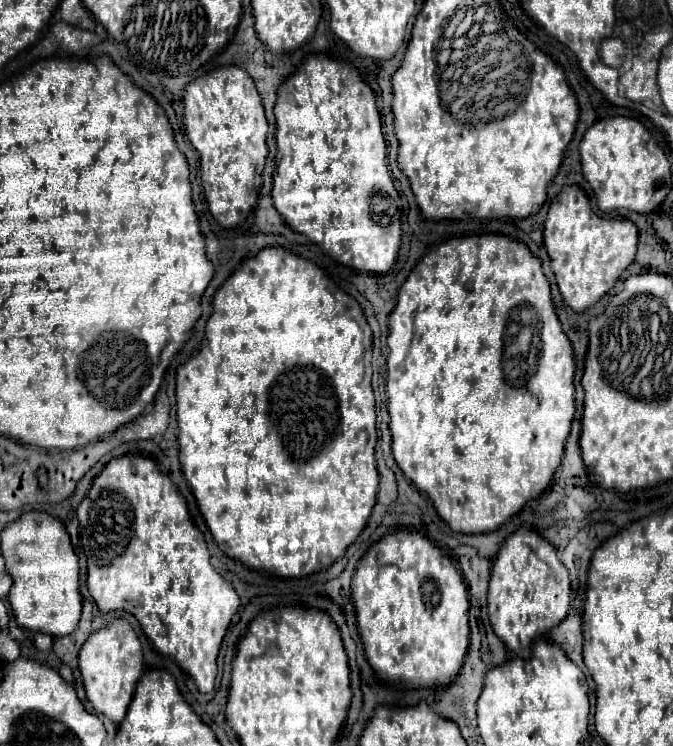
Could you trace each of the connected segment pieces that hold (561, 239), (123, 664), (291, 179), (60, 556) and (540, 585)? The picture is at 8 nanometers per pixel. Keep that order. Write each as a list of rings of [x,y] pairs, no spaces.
[[[565,186],[549,208],[543,244],[565,304],[575,312],[585,312],[615,288],[621,274],[635,260],[637,226],[631,220],[597,216],[579,186]]]
[[[115,620],[107,628],[93,632],[79,652],[79,668],[85,682],[87,700],[91,702],[95,712],[105,714],[109,720],[119,724],[125,718],[137,680],[141,678],[141,672],[143,672],[141,642],[135,630],[129,626],[129,622]]]
[[[323,54],[309,56],[305,60],[303,68],[299,72],[295,72],[295,76],[287,78],[283,82],[283,86],[279,88],[279,102],[275,104],[275,118],[277,118],[277,150],[279,152],[275,158],[276,168],[273,172],[271,196],[273,196],[275,208],[281,214],[281,218],[285,220],[285,224],[295,232],[305,234],[313,244],[321,246],[323,252],[327,252],[329,256],[335,256],[335,260],[345,266],[351,266],[351,268],[363,270],[363,272],[371,272],[371,274],[387,274],[397,260],[399,242],[401,242],[401,200],[399,200],[399,192],[395,190],[391,172],[387,168],[387,144],[385,144],[385,138],[381,132],[381,116],[375,106],[373,90],[361,80],[361,76],[355,68],[343,64],[341,60],[333,60]]]
[[[27,512],[1,532],[1,552],[5,556],[5,568],[13,576],[9,602],[15,612],[17,626],[31,632],[45,632],[49,636],[71,634],[79,624],[83,598],[79,594],[79,562],[73,552],[69,534],[65,532],[65,526],[45,512]]]
[[[519,528],[511,534],[493,560],[489,580],[489,620],[497,636],[515,656],[529,656],[533,640],[543,638],[553,626],[565,620],[569,612],[571,586],[569,572],[559,560],[555,546],[545,542],[537,532]]]

